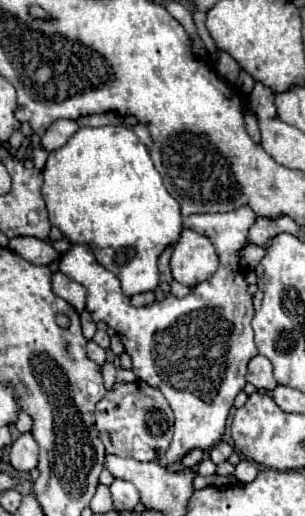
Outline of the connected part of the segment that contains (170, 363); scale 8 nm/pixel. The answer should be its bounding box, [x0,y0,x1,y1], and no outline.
[59,205,257,467]

